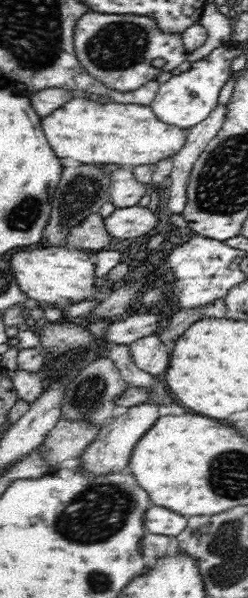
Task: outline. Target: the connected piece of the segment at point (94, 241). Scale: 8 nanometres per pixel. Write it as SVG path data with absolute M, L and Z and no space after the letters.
M98 213L90 215L80 225L70 230L68 245L93 254L106 250L106 247L112 243L112 238L107 232L103 217Z

